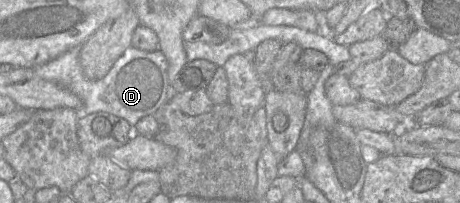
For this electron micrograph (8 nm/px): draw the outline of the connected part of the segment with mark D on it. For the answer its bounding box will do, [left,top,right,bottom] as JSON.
[33,46,174,127]

